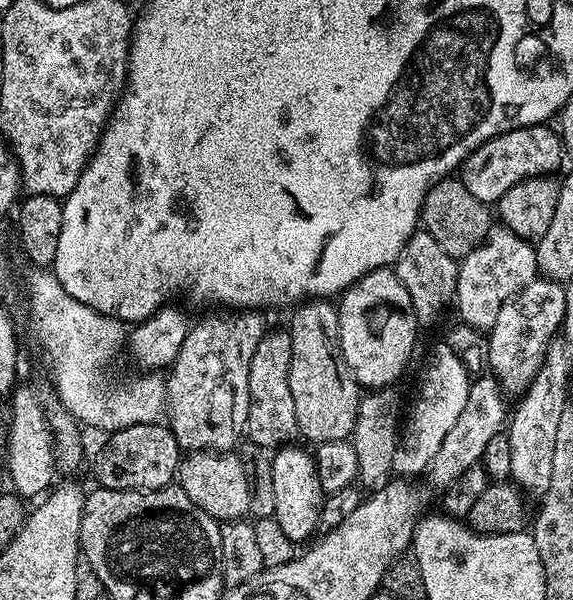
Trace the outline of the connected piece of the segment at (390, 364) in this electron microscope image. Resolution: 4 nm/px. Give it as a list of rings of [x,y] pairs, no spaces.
[[[395,269],[371,270],[339,295],[338,309],[340,347],[353,378],[369,391],[395,387],[412,358],[418,329],[406,284],[398,280]]]

